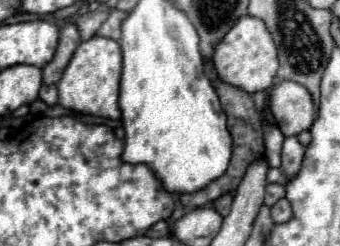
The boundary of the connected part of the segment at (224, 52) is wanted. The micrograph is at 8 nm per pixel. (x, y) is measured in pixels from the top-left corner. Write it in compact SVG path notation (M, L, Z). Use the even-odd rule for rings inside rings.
M242 17L238 23L224 35L224 39L218 43L214 55L212 55L214 67L218 71L218 77L234 85L238 89L244 89L246 93L266 91L270 85L274 85L274 77L278 71L278 57L276 57L276 45L272 41L270 31L266 25L256 17Z

